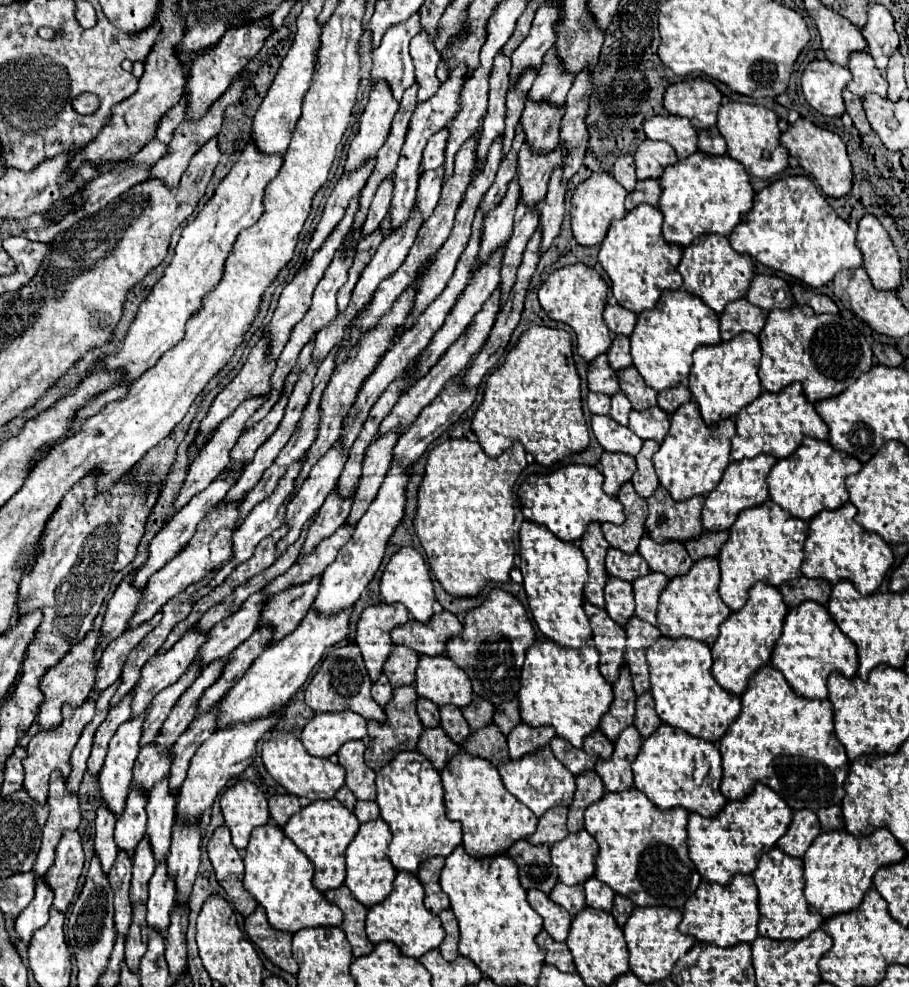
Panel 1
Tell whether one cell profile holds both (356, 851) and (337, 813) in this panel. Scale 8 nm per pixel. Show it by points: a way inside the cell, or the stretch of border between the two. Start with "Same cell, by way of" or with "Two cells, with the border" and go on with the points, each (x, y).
Two cells, with the border (344, 885), (346, 878), (346, 849), (355, 839), (361, 823)

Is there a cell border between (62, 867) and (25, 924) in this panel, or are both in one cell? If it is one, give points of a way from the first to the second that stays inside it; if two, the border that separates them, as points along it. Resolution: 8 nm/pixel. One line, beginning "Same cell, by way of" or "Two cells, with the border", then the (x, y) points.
Two cells, with the border (45, 875), (45, 882), (48, 884), (48, 887), (51, 887), (51, 890), (54, 894), (52, 907)

